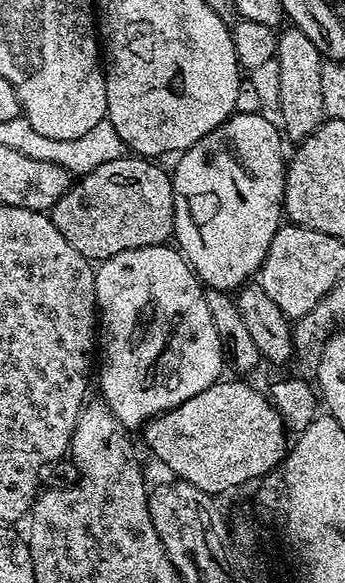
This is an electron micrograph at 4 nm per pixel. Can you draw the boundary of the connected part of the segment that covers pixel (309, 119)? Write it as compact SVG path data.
M286 26L279 33L281 34L277 35L274 53L277 63L280 64L280 96L276 108L282 116L283 122L280 122L280 126L285 139L289 143L297 144L326 118L321 78L324 60L312 40L308 40L299 29Z

